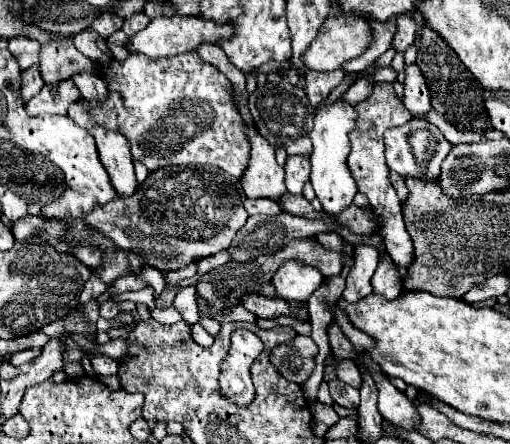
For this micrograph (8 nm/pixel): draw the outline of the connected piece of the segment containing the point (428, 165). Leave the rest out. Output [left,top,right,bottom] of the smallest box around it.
[385,118,453,180]

